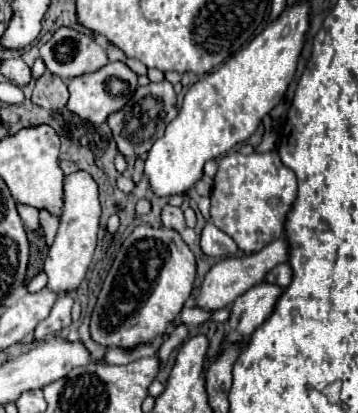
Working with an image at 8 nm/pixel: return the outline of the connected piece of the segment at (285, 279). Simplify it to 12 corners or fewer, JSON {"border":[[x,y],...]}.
{"border":[[280,263],[266,275],[266,281],[280,287],[292,283],[290,263]]}

